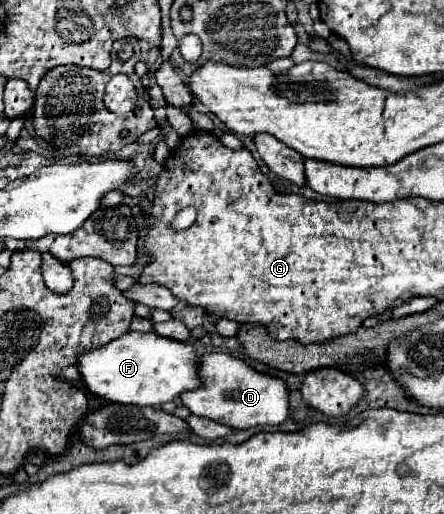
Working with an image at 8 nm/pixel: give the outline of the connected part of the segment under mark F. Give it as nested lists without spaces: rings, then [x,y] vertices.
[[[129,331],[123,337],[81,355],[77,367],[91,393],[123,405],[157,407],[203,385],[199,377],[197,349],[191,343],[167,339],[157,333]]]

